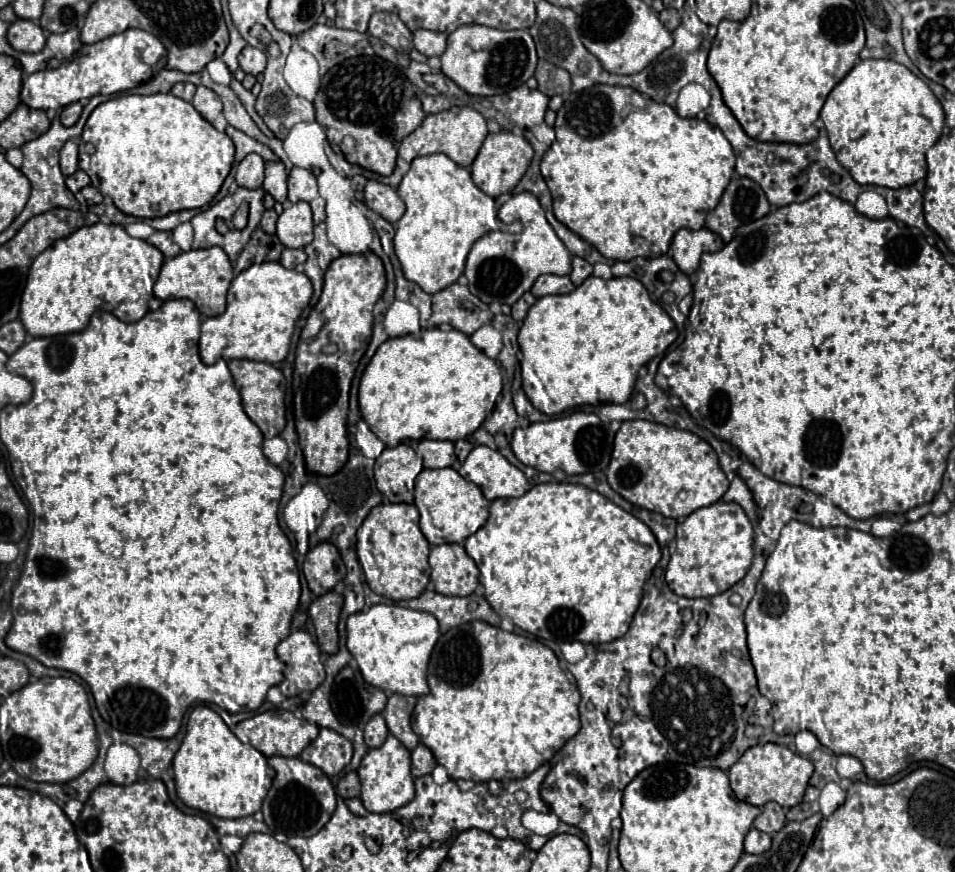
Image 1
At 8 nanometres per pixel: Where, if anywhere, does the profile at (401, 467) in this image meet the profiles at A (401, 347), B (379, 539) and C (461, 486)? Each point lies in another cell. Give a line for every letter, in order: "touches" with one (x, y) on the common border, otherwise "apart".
A: touches (397, 444)
B: touches (399, 502)
C: touches (413, 485)

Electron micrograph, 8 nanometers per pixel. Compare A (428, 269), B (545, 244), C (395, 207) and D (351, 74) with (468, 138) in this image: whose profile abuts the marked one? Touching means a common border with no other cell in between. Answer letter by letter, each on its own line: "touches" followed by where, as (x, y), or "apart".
A: touches (446, 156)
B: apart
C: apart
D: touches (408, 134)

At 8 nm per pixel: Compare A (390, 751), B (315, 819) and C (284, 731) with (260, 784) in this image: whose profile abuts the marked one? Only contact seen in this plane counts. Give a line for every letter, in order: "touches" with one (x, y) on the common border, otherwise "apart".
A: apart
B: touches (271, 784)
C: touches (248, 744)

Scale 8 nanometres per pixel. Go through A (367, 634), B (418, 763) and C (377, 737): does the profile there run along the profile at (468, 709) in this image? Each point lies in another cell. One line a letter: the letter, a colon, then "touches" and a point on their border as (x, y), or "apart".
A: touches (428, 667)
B: touches (430, 751)
C: apart

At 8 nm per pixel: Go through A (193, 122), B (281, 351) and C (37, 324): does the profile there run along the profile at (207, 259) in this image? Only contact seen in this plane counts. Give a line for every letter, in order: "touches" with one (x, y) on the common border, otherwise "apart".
A: apart
B: touches (225, 300)
C: touches (157, 278)

